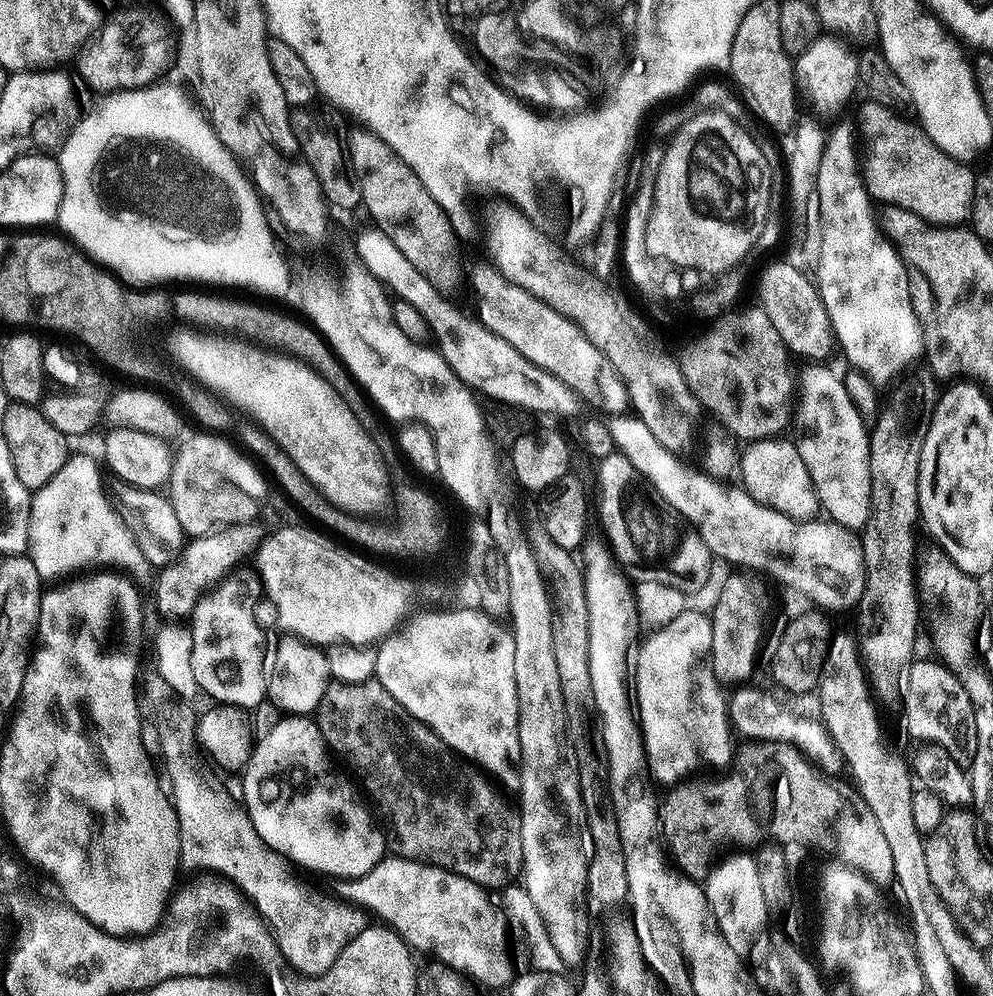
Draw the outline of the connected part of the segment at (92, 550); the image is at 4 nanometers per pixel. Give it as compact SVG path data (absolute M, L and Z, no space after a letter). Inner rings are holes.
M76 454L69 455L62 470L58 470L50 482L32 492L27 555L31 556L44 582L56 582L83 573L80 572L83 568L113 568L132 578L150 568L127 525L120 519L119 511L104 496L95 462L88 456Z

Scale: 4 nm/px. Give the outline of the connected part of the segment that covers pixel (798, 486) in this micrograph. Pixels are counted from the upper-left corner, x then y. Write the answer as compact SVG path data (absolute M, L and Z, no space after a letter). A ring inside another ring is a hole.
M773 438L770 440L754 440L747 445L748 448L739 453L738 476L742 481L742 487L751 494L759 503L772 507L784 515L796 521L807 521L817 519L821 515L820 499L814 490L814 482L810 478L810 470L806 470L806 462L802 462L802 454L798 454L795 443L790 439Z

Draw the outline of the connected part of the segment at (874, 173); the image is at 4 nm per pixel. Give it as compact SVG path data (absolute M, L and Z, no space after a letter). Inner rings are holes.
M870 99L863 101L864 105L856 112L856 124L860 127L862 148L862 177L864 188L873 201L884 206L910 210L918 214L927 224L941 226L960 226L969 219L971 214L971 199L974 196L974 184L977 173L971 171L969 165L955 160L944 153L928 137L919 123L903 120L899 111L882 106Z

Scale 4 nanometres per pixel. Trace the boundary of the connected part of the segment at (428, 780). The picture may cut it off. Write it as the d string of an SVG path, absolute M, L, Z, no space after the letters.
M373 678L353 684L329 683L322 702L315 710L314 719L329 749L337 757L340 755L348 759L349 766L364 779L370 800L372 795L371 803L376 803L384 811L389 824L387 827L390 832L392 827L396 835L399 855L456 872L489 890L503 889L515 881L512 880L515 876L517 879L523 873L519 811L513 805L511 808L492 789L491 782L483 776L485 773L479 767L448 768L448 743L433 728L427 728L418 718L408 713L379 680Z

